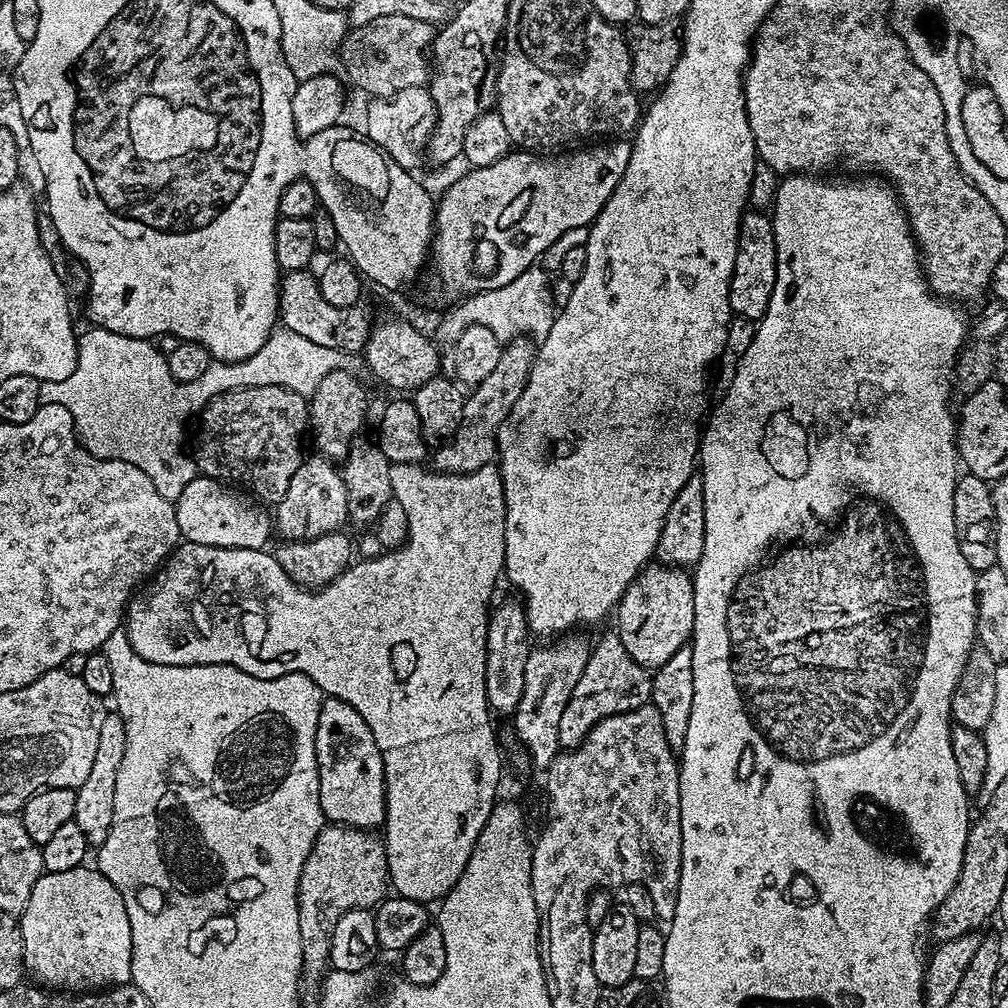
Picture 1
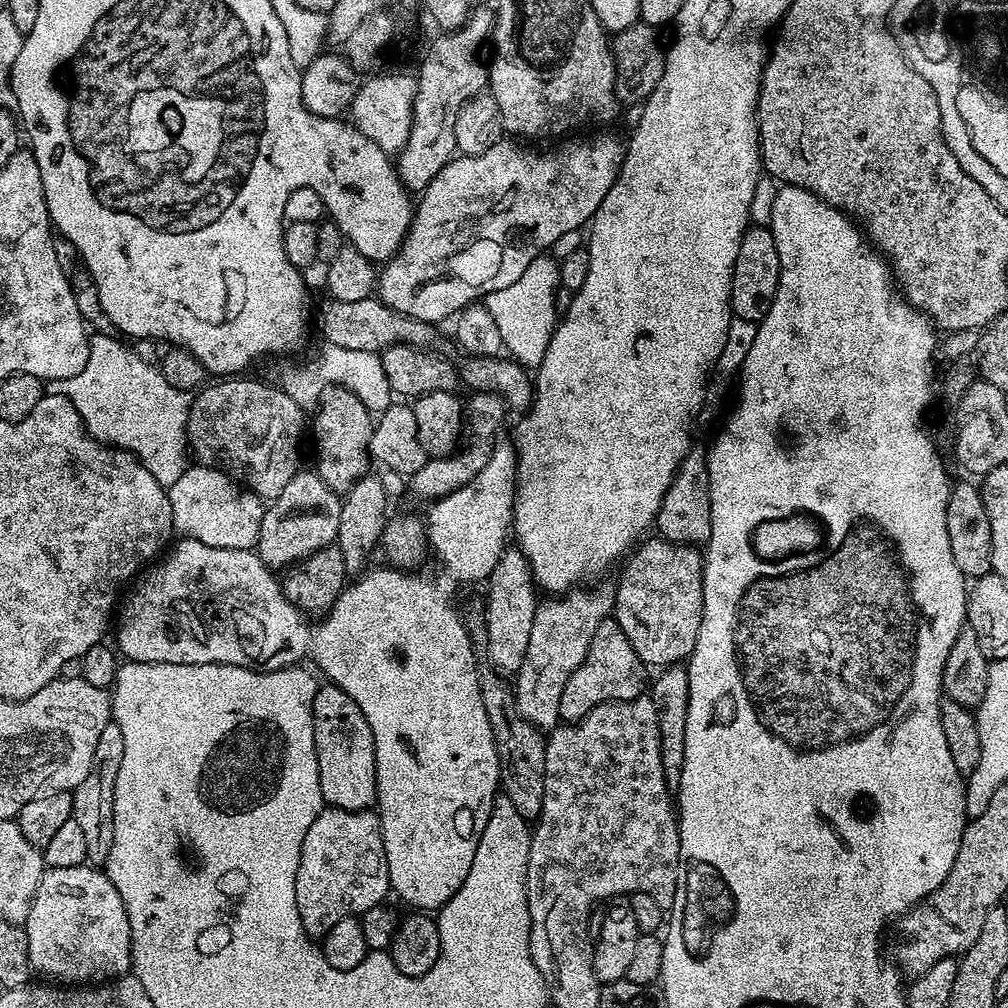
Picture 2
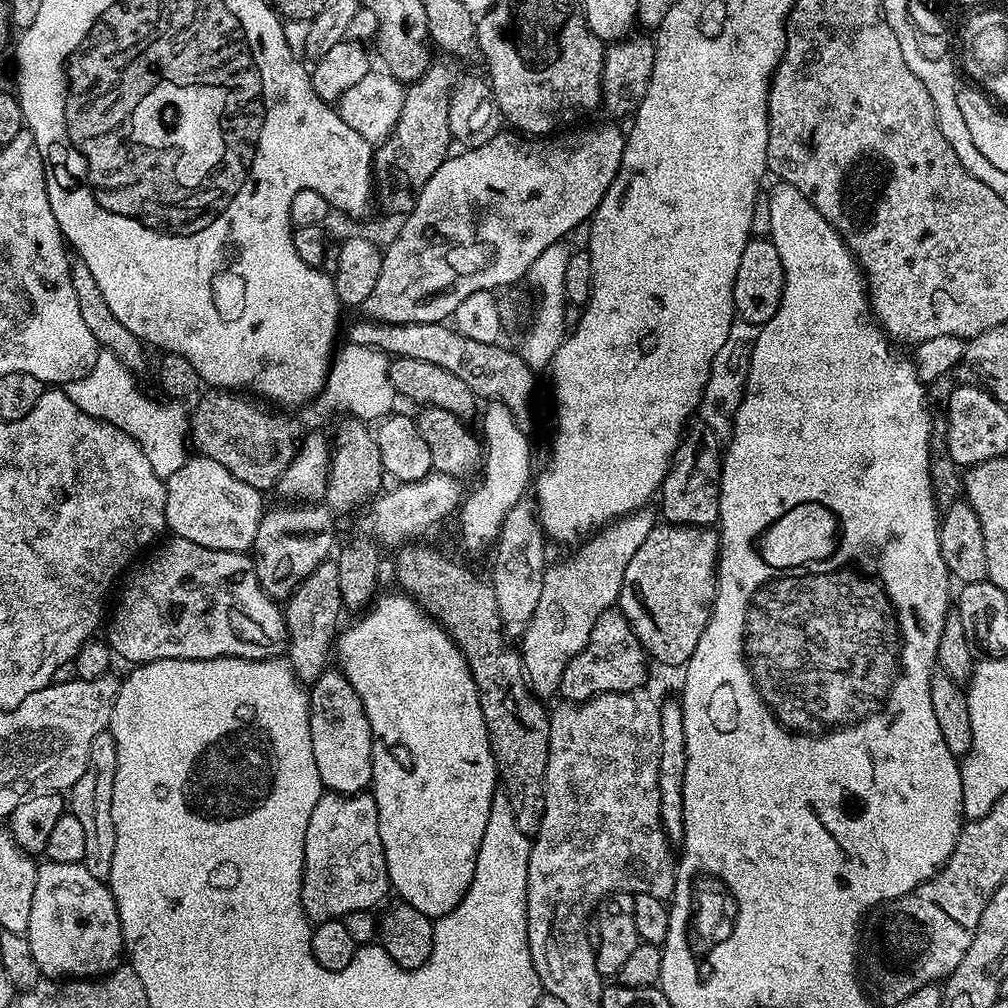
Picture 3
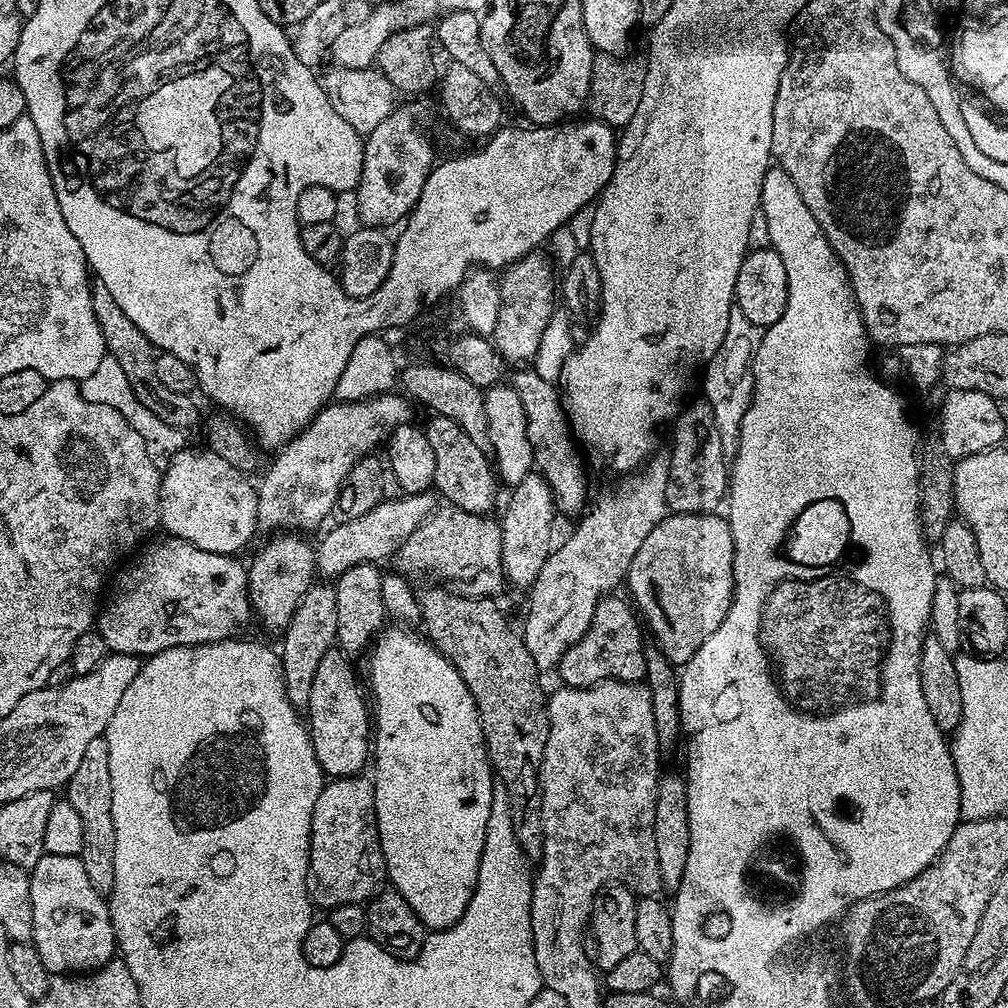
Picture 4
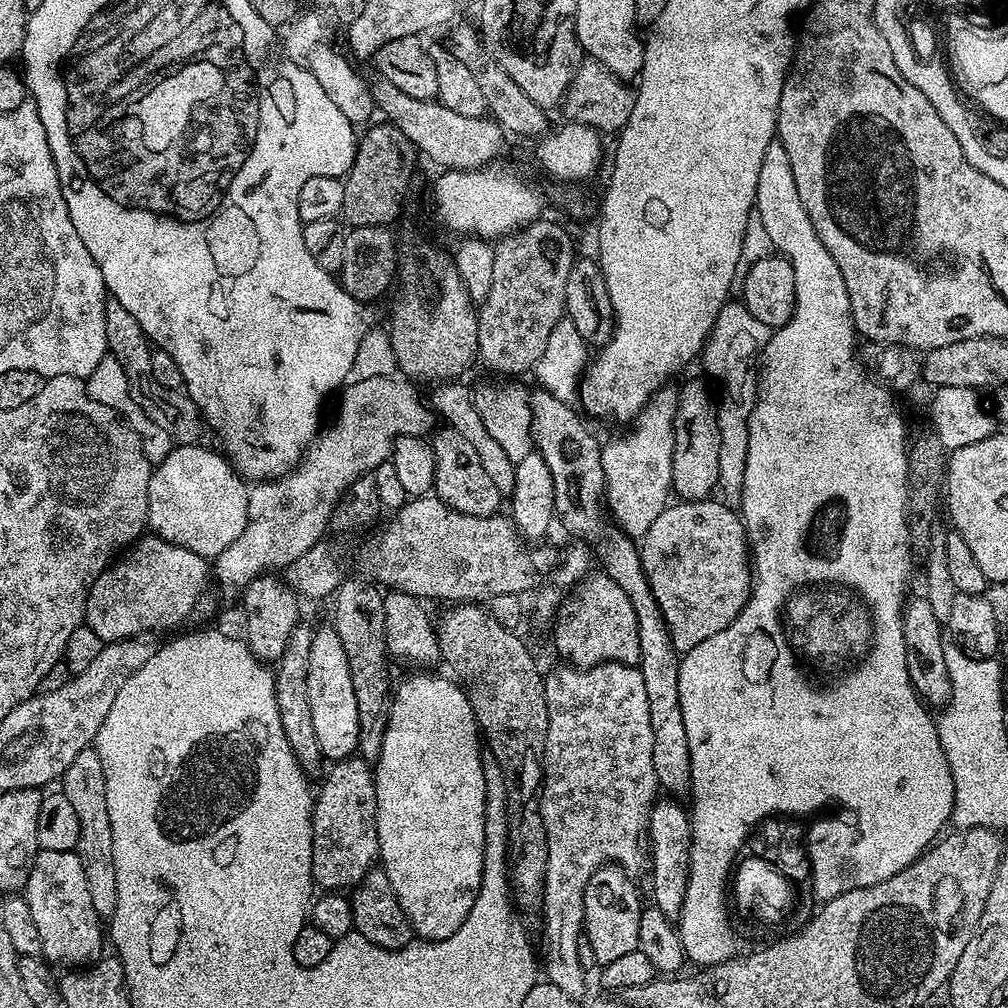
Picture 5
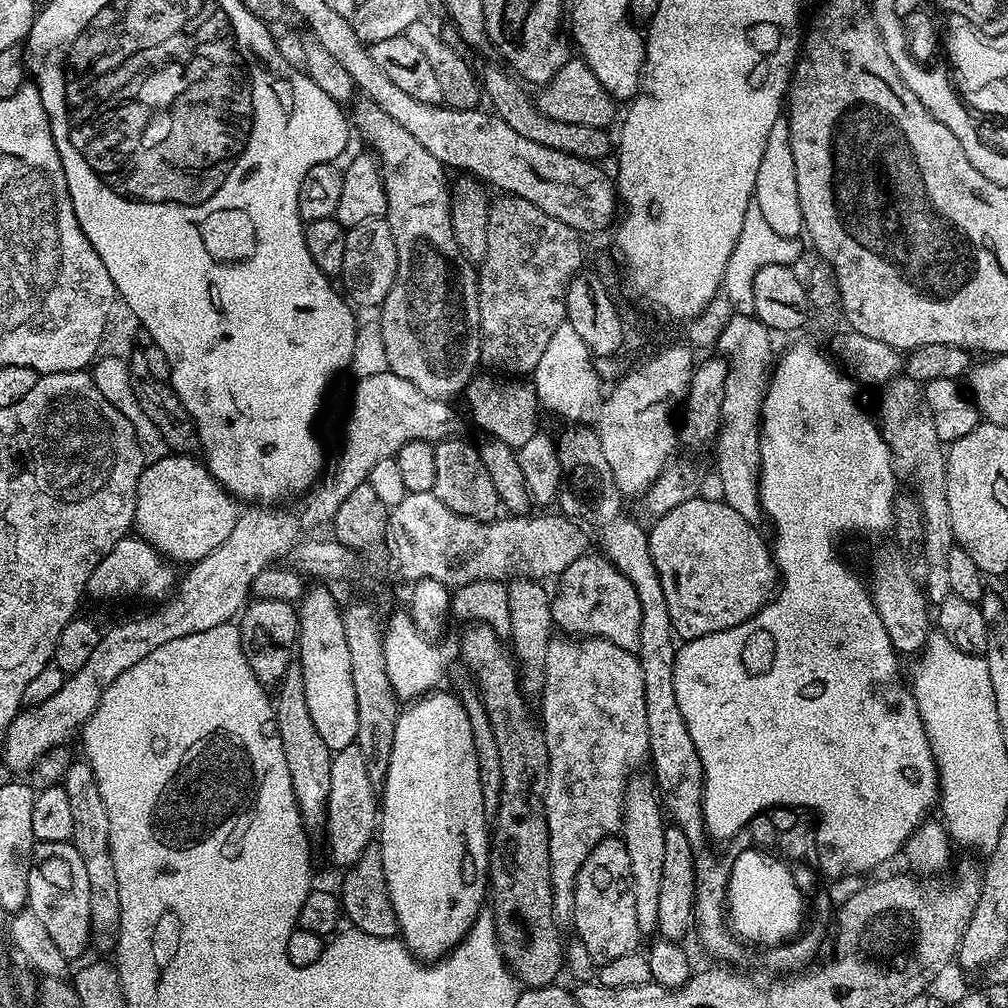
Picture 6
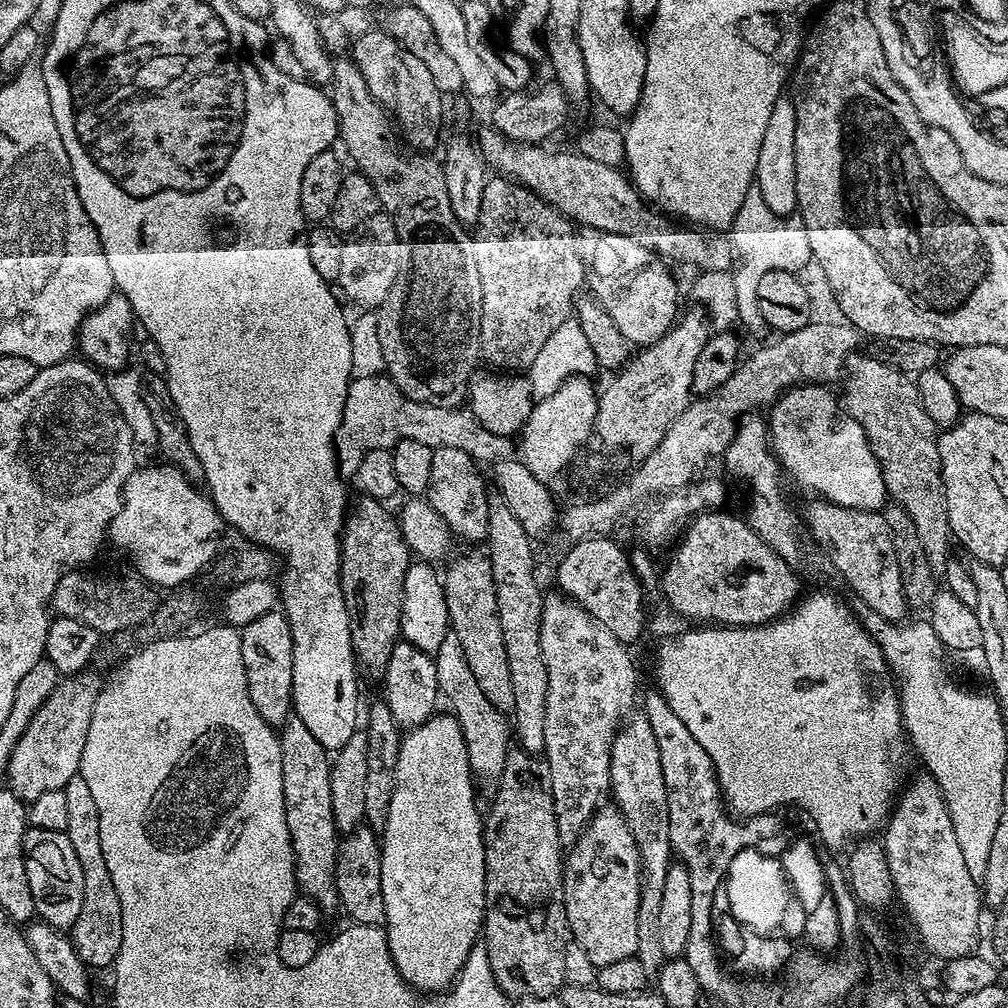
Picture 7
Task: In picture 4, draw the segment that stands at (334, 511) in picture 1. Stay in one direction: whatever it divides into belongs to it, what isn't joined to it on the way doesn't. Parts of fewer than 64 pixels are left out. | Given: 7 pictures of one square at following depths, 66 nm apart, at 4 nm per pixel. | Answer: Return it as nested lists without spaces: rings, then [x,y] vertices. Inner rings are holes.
[[[284,530],[279,534],[269,535],[265,539],[268,541],[257,550],[252,564],[249,563],[247,565],[248,600],[252,603],[255,619],[257,621],[260,619],[270,631],[276,632],[276,634],[283,633],[284,627],[290,622],[290,618],[294,618],[294,610],[298,606],[298,602],[302,602],[306,590],[312,587],[314,575],[317,571],[316,549],[312,544],[308,545],[300,536],[303,535],[297,534],[292,530]]]

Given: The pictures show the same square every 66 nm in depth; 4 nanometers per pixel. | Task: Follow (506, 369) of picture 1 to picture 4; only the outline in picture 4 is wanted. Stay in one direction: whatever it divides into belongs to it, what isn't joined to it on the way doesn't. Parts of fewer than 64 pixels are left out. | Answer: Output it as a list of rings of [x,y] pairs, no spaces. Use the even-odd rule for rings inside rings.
[[[431,491],[419,492],[413,496],[407,494],[391,500],[386,498],[380,504],[362,514],[360,518],[339,521],[316,549],[316,569],[323,579],[334,580],[351,566],[379,563],[380,560],[393,557],[406,538],[438,507],[438,500]],[[433,496],[433,497],[432,497]],[[436,500],[437,501],[436,501]]]

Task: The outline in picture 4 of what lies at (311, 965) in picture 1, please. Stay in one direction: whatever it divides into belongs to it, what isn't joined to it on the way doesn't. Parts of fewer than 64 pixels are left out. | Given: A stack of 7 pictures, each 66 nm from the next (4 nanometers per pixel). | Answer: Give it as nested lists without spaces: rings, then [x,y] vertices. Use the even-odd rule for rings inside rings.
[[[367,775],[342,776],[325,783],[310,826],[310,900],[325,910],[347,904],[363,905],[385,883],[386,869],[376,825],[375,783]]]

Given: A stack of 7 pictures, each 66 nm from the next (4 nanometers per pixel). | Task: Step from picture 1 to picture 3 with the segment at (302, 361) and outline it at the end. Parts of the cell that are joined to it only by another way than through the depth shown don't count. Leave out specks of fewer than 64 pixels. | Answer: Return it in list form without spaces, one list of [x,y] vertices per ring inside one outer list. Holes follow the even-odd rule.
[[[345,343],[335,353],[334,359],[328,369],[324,391],[318,397],[318,405],[326,415],[332,416],[339,408],[345,408],[345,413],[357,420],[365,422],[379,422],[393,411],[392,408],[398,403],[398,397],[394,386],[390,382],[390,357],[387,352],[380,348],[370,346],[358,346],[357,344]],[[102,350],[91,370],[82,378],[67,384],[66,391],[70,402],[74,402],[78,410],[105,420],[107,424],[118,426],[118,430],[130,434],[130,438],[140,443],[146,458],[150,458],[150,470],[166,478],[189,459],[190,420],[186,412],[179,408],[179,403],[163,404],[162,401],[147,396],[136,385],[136,380],[137,377],[126,366],[122,366],[122,362],[118,362],[113,352]]]

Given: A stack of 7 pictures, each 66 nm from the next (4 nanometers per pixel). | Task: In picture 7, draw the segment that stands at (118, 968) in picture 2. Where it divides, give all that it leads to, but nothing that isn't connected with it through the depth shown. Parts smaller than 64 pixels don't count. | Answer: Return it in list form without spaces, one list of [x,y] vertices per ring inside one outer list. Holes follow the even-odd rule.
[[[29,827],[24,834],[24,865],[36,916],[52,928],[71,929],[82,910],[84,879],[82,862],[78,862],[78,854],[74,854],[74,846],[70,846],[68,833]]]

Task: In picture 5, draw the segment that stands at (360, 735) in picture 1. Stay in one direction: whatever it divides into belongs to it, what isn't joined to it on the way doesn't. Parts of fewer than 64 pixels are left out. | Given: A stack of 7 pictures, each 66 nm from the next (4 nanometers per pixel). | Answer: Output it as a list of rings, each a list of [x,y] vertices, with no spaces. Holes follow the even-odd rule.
[[[331,626],[325,628],[317,627],[312,633],[312,645],[310,646],[310,714],[314,717],[314,734],[318,734],[318,746],[320,747],[321,757],[325,761],[335,762],[344,760],[348,756],[357,755],[358,752],[358,701],[354,699],[354,682],[350,678],[350,662],[346,662],[346,649],[342,647],[342,638],[338,638],[336,629]]]

